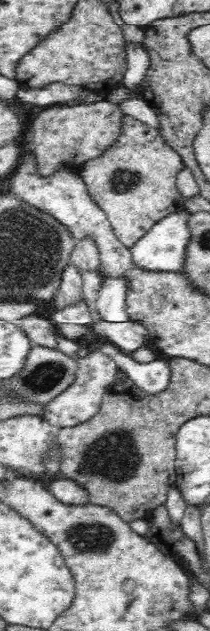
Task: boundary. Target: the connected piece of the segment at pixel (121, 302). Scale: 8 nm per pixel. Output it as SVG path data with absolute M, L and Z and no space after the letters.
M104 279L100 287L98 297L98 313L108 323L126 323L132 321L130 315L126 315L126 281L116 279Z

